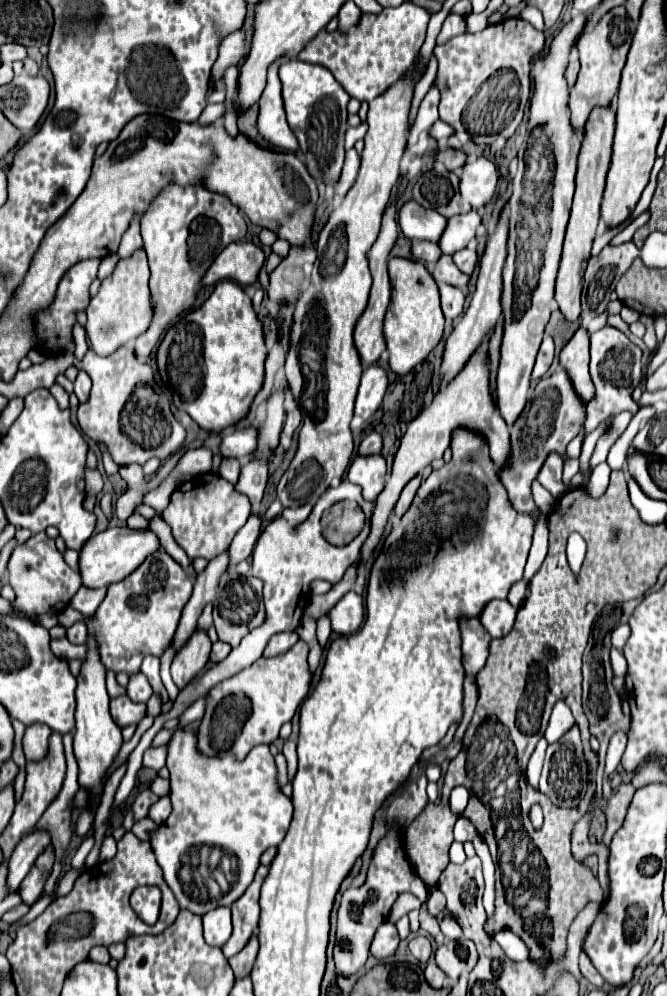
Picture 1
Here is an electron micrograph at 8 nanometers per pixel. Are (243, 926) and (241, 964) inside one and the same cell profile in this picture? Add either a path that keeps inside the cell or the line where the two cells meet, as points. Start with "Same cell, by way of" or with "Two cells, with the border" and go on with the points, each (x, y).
Two cells, with the border (227, 958), (240, 954), (240, 951), (242, 951), (242, 949), (244, 949), (244, 947), (246, 947), (246, 945), (251, 941), (251, 938), (256, 935)

